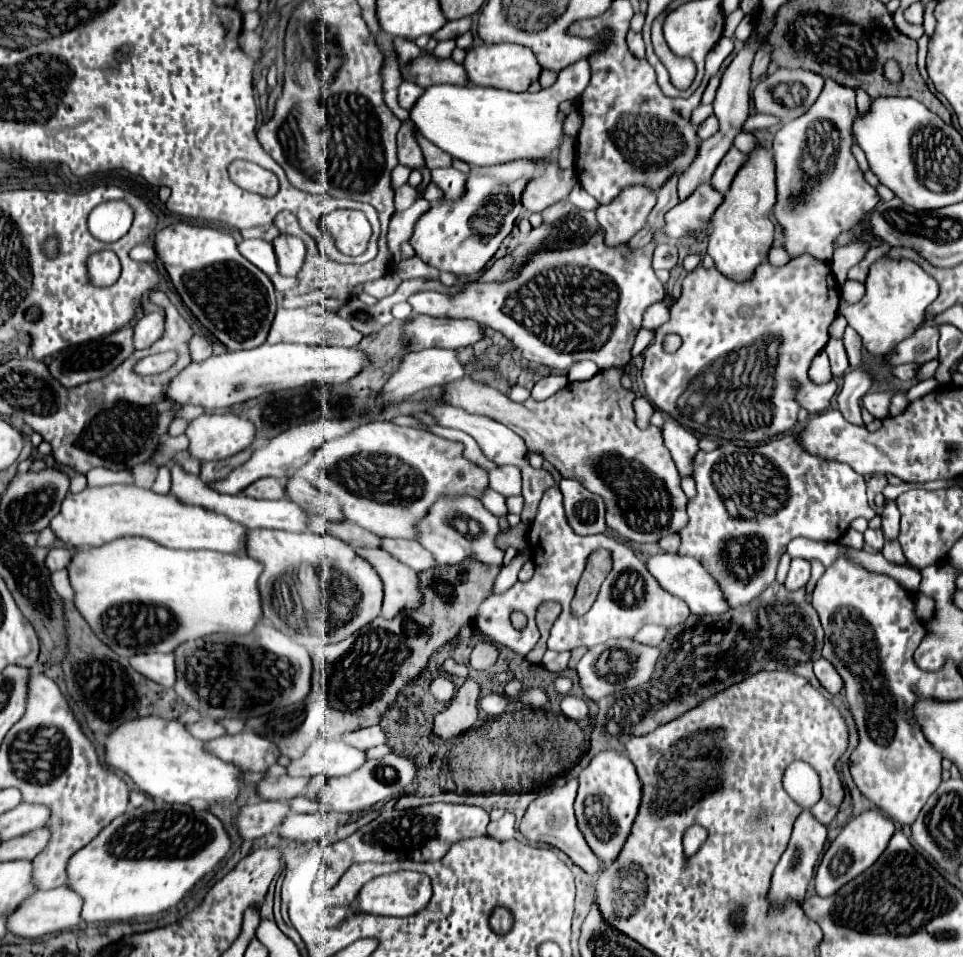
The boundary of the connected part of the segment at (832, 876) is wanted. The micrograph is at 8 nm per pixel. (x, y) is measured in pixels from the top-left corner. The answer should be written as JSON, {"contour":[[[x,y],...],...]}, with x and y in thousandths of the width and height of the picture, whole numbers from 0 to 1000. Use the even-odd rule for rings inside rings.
{"contour":[[[912,845],[895,847],[893,852],[883,856],[881,862],[872,868],[872,873],[862,881],[862,885],[858,887],[858,891],[849,904],[849,910],[847,910],[849,935],[860,937],[860,935],[868,933],[868,929],[872,929],[872,925],[879,925],[881,921],[885,921],[887,916],[897,912],[918,891],[928,868],[930,868],[930,862],[924,856],[920,856]]]}

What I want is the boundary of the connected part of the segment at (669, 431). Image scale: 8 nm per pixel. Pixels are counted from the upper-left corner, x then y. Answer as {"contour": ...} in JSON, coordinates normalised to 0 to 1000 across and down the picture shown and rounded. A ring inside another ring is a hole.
{"contour":[[[692,436],[690,446],[687,446],[687,457],[690,465],[698,473],[698,480],[706,492],[706,496],[719,496],[719,478],[725,471],[725,459],[719,450],[710,448],[698,436]]]}

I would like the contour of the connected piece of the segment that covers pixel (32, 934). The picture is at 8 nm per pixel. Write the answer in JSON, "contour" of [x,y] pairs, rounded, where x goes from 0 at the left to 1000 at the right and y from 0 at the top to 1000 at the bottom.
{"contour":[[[58,927],[52,931],[37,931],[27,941],[23,941],[6,960],[6,969],[10,975],[27,981],[39,981],[44,977],[56,975],[56,973],[69,973],[83,967],[83,937],[81,933],[75,933],[71,927]]]}

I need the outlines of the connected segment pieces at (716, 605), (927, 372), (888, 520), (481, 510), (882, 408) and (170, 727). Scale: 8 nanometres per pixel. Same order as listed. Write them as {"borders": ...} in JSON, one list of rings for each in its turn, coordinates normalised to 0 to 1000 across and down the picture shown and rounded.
{"borders":[[[[681,578],[671,586],[671,595],[677,599],[677,603],[685,609],[687,615],[712,628],[719,641],[741,643],[741,641],[752,641],[756,636],[756,630],[752,628],[752,622],[748,620],[748,613],[744,611],[744,607],[739,607],[737,599],[729,595],[727,586],[719,582],[708,582],[704,578]]],[[[973,373],[966,378],[957,381],[955,386],[953,386],[953,390],[951,390],[951,395],[954,398],[967,395],[970,392],[972,386],[974,385],[975,380],[975,373]]],[[[920,524],[914,540],[916,540],[918,561],[920,563],[930,563],[933,561],[933,553],[935,553],[935,534],[930,530],[930,524]]],[[[457,519],[432,546],[430,565],[444,574],[455,590],[476,590],[486,582],[494,582],[507,590],[521,590],[523,576],[519,576],[513,567],[517,557],[515,538],[511,538],[494,519]]],[[[903,409],[897,413],[895,423],[910,436],[910,438],[918,438],[922,434],[922,423],[924,417],[930,409]]],[[[162,747],[141,749],[129,753],[110,768],[108,797],[131,808],[147,829],[166,833],[172,839],[195,839],[199,835],[210,835],[214,839],[241,839],[251,822],[251,816],[247,814],[251,806],[226,791],[214,791],[216,787],[212,787],[210,778],[212,776],[199,770],[185,753]]]]}

